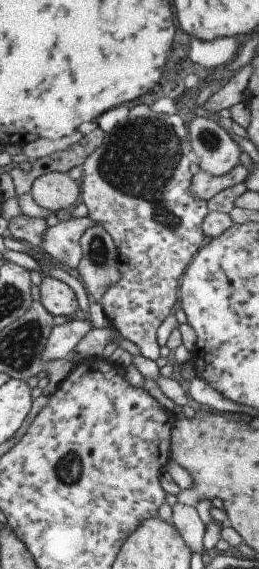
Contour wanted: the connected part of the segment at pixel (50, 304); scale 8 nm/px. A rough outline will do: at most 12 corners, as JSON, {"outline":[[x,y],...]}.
{"outline":[[43,278],[41,302],[51,316],[69,317],[77,310],[71,288]]}

